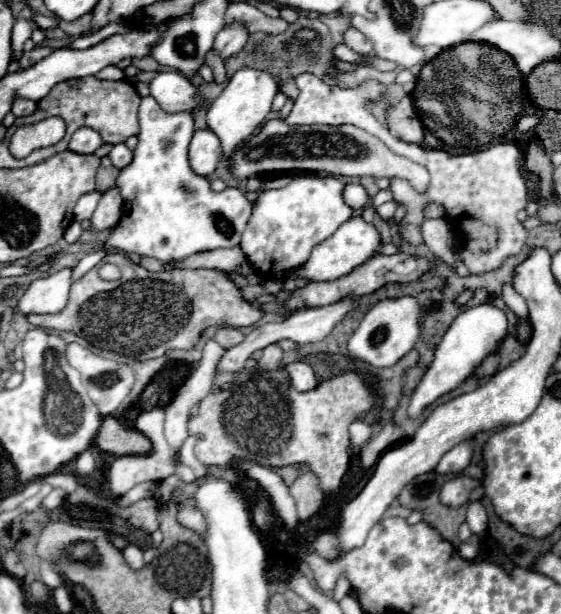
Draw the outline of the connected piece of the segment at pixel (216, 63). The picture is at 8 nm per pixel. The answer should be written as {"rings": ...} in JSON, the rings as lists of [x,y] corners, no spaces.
{"rings":[[[214,49],[206,53],[204,63],[212,67],[212,71],[214,71],[214,79],[216,79],[218,83],[224,83],[224,81],[226,81],[226,79],[224,79],[224,65],[222,65],[222,59],[218,53],[214,53]]]}

